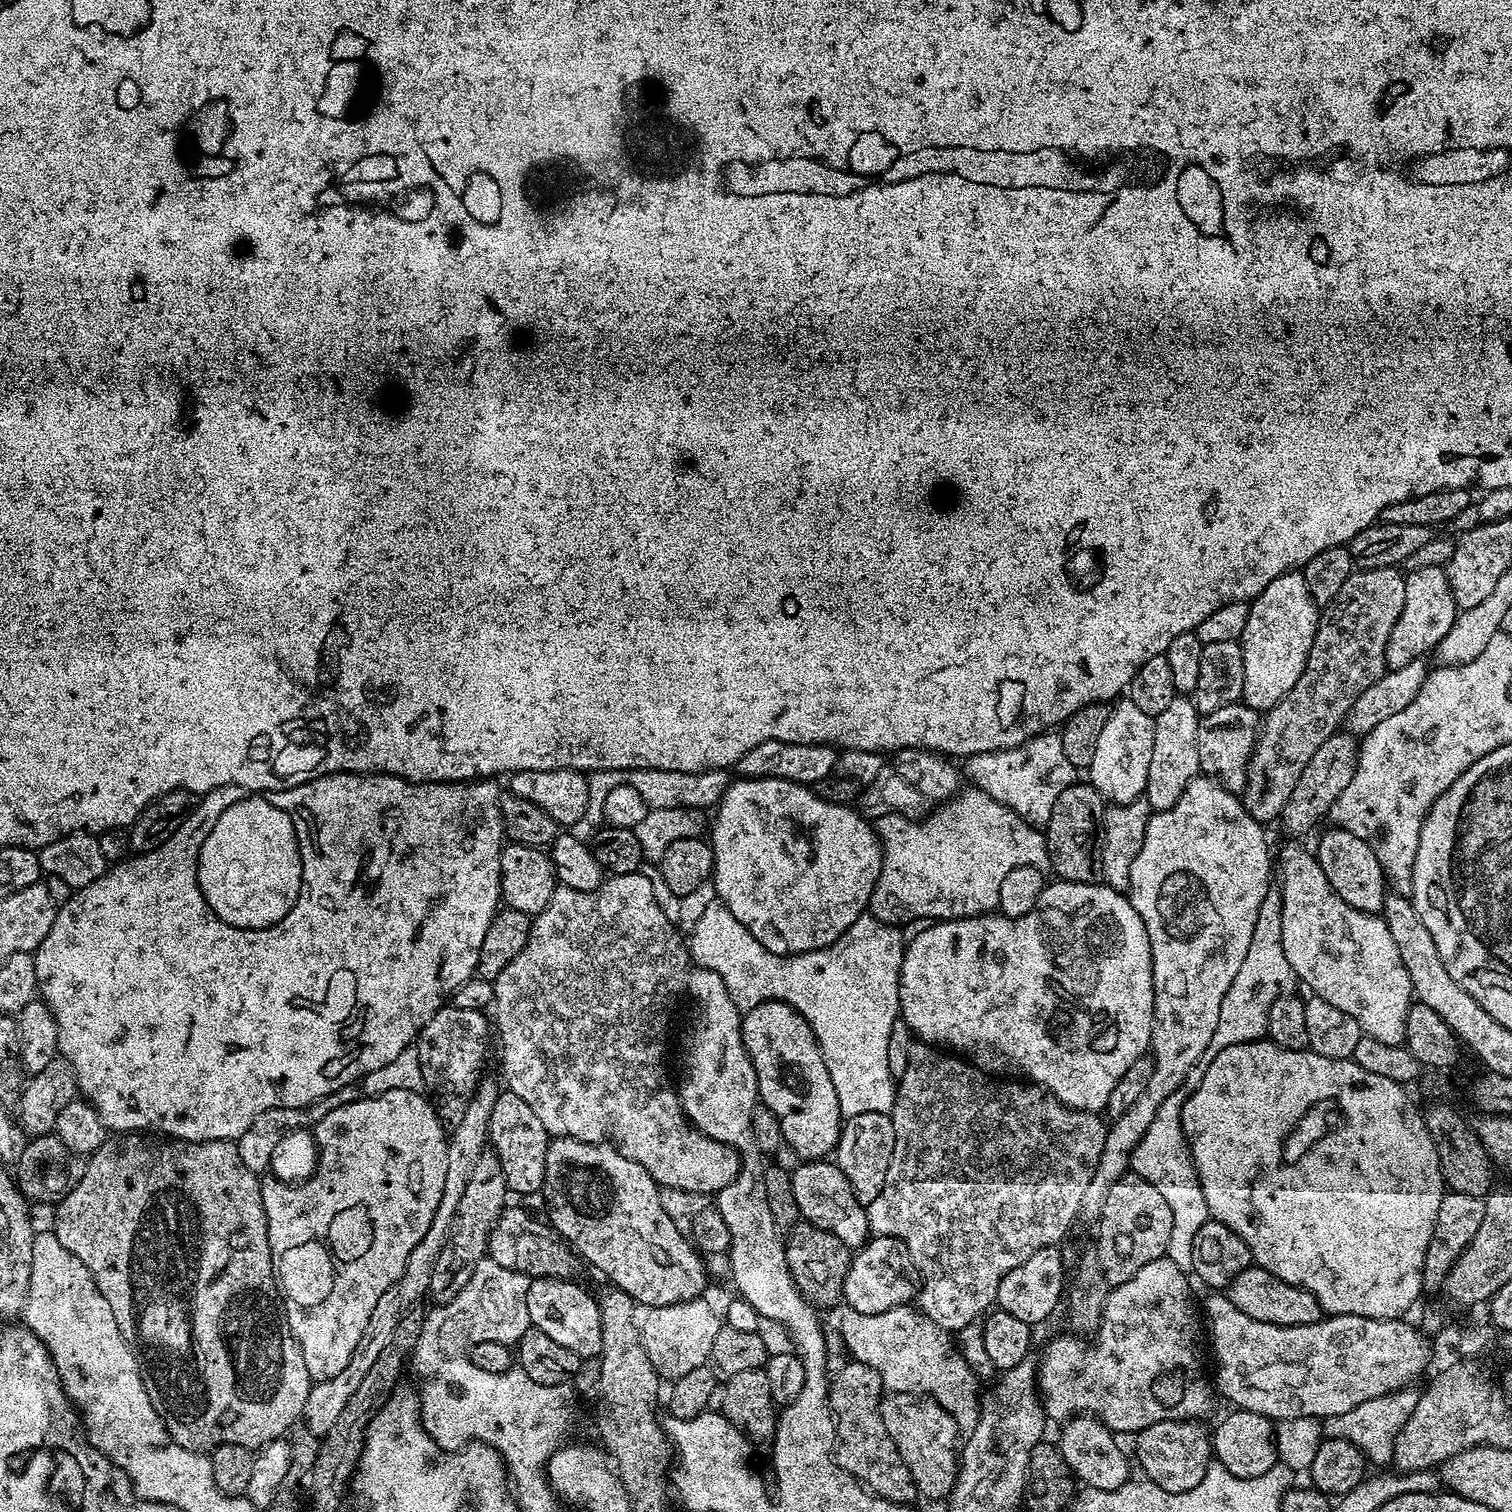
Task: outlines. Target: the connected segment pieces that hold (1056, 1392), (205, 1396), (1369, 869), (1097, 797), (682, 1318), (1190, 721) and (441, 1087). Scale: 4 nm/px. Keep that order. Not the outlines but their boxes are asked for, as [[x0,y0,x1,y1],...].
[[1038,1258,1217,1434],[54,1134,314,1453],[1314,826,1390,914],[1046,782,1106,884],[640,1298,722,1382],[1146,694,1200,812],[414,1006,490,1130]]

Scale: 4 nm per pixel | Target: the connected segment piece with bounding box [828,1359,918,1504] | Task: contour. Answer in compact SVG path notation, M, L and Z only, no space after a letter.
M855 1359L839 1365L828 1385L828 1405L832 1407L832 1417L836 1419L838 1441L834 1455L845 1472L875 1495L890 1502L912 1504L918 1496L912 1475L904 1465L902 1454L898 1454L898 1446L894 1446L894 1438L890 1438L886 1430L886 1422L882 1422L880 1401L885 1392L882 1378L873 1367Z

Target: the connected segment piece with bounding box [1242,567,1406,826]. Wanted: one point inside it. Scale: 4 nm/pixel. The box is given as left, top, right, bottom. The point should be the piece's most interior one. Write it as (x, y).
(1348, 655)

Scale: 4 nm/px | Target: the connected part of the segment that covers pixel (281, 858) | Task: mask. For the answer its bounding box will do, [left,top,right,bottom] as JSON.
[196,794,300,928]

